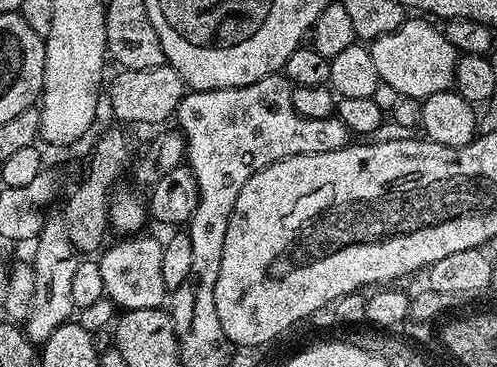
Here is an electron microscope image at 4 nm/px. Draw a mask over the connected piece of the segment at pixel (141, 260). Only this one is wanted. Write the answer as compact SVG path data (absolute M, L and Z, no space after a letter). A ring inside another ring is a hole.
M146 232L122 236L117 240L119 242L115 246L107 245L97 259L104 276L105 297L111 298L115 307L123 311L165 307L168 302L168 290L166 294L168 250L164 242L158 238L149 238Z

